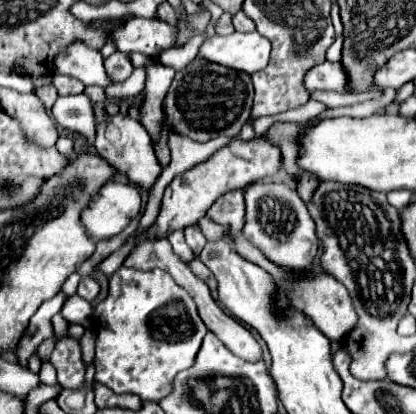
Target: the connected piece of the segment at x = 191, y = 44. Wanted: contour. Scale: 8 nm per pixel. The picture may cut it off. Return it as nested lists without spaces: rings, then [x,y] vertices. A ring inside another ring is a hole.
[[[199,34],[199,36],[191,38],[191,40],[189,40],[185,46],[181,46],[181,48],[165,50],[163,54],[159,54],[161,64],[171,66],[171,68],[177,70],[177,72],[183,70],[183,68],[187,68],[187,64],[189,64],[191,60],[195,60],[197,50],[199,50],[199,44],[201,44],[205,38],[207,38],[207,34]]]

